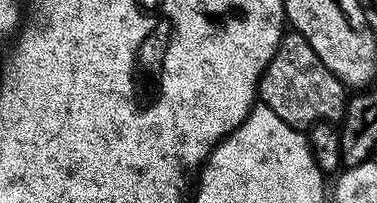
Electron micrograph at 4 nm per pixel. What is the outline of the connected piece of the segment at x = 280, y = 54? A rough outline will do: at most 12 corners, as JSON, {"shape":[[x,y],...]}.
{"shape":[[289,33],[259,99],[308,129],[345,113],[345,84]]}

